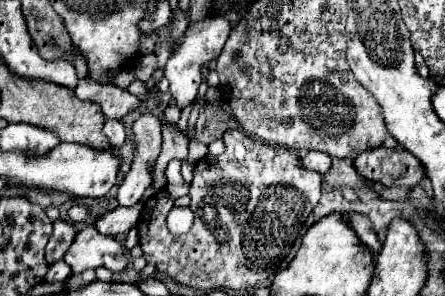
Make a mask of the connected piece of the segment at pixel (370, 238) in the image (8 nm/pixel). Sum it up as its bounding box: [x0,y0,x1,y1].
[350,212,382,254]

